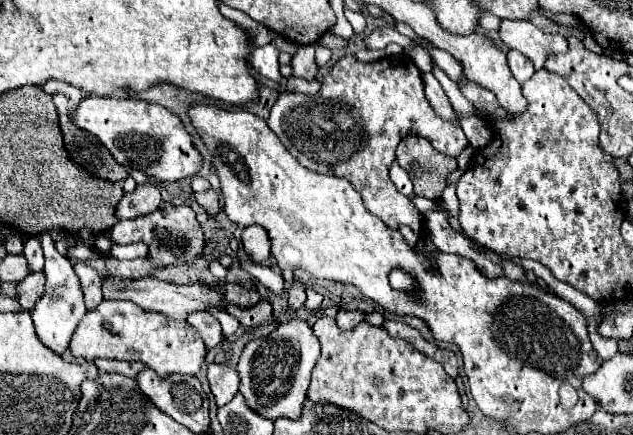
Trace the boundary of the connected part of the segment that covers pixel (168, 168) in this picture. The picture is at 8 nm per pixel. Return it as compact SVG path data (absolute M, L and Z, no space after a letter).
M85 97L73 111L77 127L93 133L127 171L139 169L159 181L179 181L193 177L201 167L201 155L191 143L191 135L181 119L161 105L129 97Z

